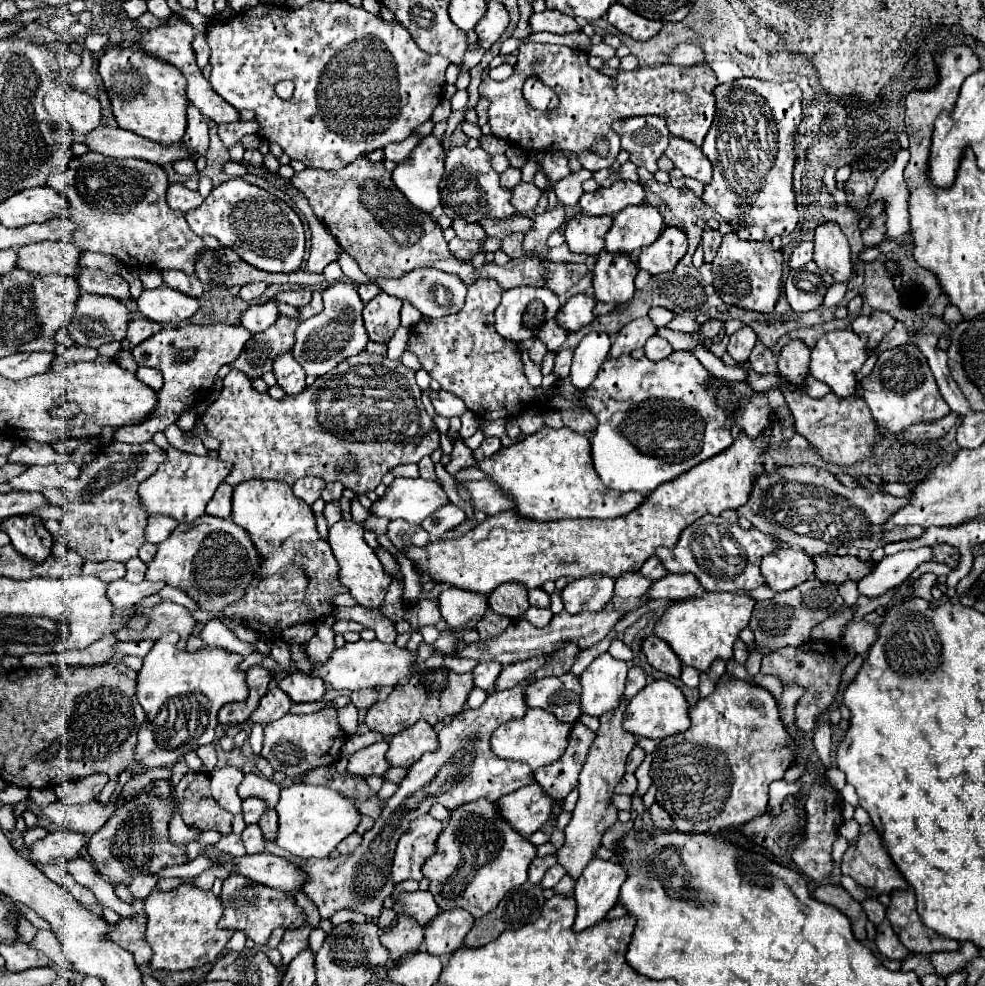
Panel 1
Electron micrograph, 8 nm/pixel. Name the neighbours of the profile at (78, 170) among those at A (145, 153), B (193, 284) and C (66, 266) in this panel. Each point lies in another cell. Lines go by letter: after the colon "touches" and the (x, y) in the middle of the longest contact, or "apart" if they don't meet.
A: touches (127, 157)
B: touches (176, 269)
C: touches (76, 246)

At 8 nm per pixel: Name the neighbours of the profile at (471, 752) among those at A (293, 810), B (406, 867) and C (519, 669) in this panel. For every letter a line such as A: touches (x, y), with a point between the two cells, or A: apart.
A: touches (296, 855)
B: touches (396, 845)
C: touches (524, 679)

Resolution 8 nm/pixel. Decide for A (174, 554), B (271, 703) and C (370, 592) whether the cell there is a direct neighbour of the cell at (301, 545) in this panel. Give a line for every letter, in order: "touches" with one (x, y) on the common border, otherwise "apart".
A: touches (253, 543)
B: apart
C: touches (337, 564)

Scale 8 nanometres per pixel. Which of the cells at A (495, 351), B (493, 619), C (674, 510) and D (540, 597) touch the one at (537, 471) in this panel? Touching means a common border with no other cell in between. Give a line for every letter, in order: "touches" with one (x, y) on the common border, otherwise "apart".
A: touches (577, 431)
B: apart
C: touches (575, 518)
D: apart

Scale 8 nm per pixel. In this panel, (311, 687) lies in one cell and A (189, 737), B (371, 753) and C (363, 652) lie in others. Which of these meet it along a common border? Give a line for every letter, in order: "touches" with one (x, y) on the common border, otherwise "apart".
A: apart
B: apart
C: touches (317, 677)

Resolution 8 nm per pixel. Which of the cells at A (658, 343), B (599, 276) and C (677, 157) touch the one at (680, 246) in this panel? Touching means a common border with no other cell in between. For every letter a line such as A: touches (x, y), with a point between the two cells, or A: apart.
A: apart
B: touches (636, 263)
C: apart

